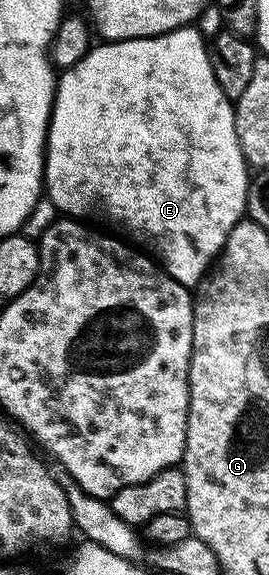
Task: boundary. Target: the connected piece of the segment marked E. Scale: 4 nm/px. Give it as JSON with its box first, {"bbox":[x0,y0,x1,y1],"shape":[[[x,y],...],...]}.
{"bbox":[44,25,251,288],"shape":[[[196,25],[181,26],[178,30],[150,38],[122,42],[102,41],[97,45],[89,49],[74,66],[64,67],[57,78],[57,93],[53,95],[53,113],[49,115],[49,128],[45,140],[44,193],[62,215],[88,220],[93,224],[106,222],[107,225],[114,226],[109,228],[118,235],[132,240],[142,251],[152,255],[161,269],[166,270],[179,284],[190,288],[196,287],[224,248],[231,228],[235,228],[235,224],[242,221],[247,210],[251,170],[239,144],[233,115],[234,103],[225,95],[223,88],[219,88],[219,80],[215,80],[206,35],[202,34]]]}

